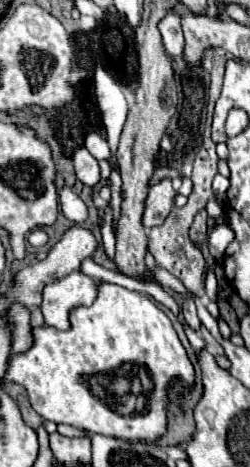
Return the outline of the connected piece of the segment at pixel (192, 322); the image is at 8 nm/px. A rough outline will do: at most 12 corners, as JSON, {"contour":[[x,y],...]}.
{"contour":[[193,298],[181,306],[183,318],[193,330],[199,330],[197,308]]}

